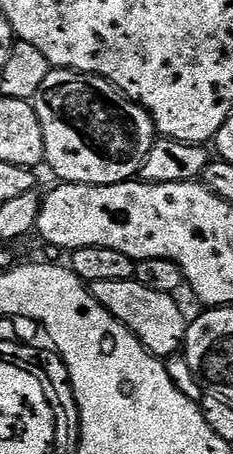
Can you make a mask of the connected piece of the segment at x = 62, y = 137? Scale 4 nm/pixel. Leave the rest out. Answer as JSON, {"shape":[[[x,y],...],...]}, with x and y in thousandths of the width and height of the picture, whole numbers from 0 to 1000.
{"shape":[[[219,150],[206,174],[189,174],[189,192],[172,192],[137,229],[189,289],[193,361],[215,363],[253,401],[309,407],[511,407],[605,383],[618,350],[635,333],[652,333],[670,308],[661,267],[618,233],[588,231],[464,174],[305,152]]]}

